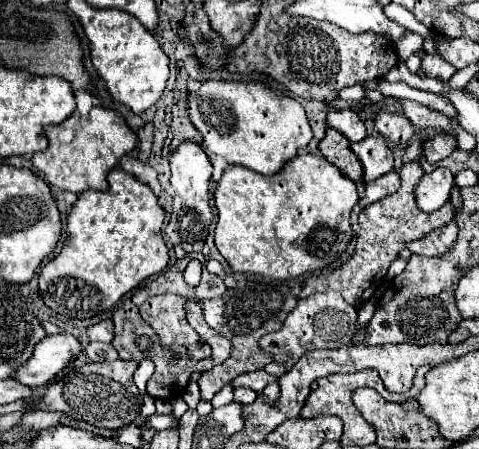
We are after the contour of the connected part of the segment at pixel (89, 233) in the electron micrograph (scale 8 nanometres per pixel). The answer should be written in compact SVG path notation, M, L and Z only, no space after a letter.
M115 167L107 175L107 191L85 191L79 193L77 203L71 207L67 215L67 243L61 253L51 259L39 277L41 297L45 305L53 311L71 315L77 319L85 319L95 315L95 311L109 311L123 295L139 287L145 279L159 275L169 265L169 249L161 235L161 225L165 219L163 207L157 203L155 193L149 185L141 183L135 175Z

